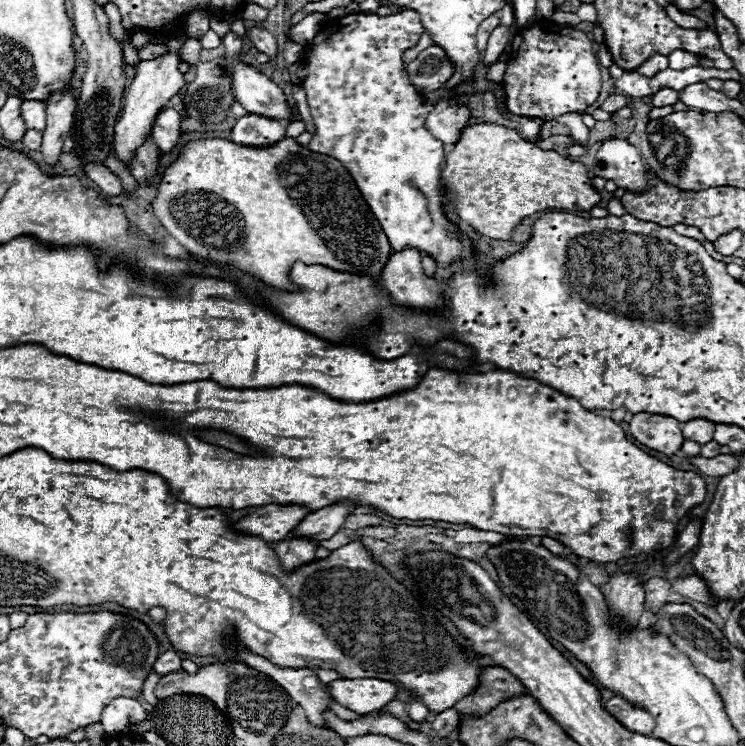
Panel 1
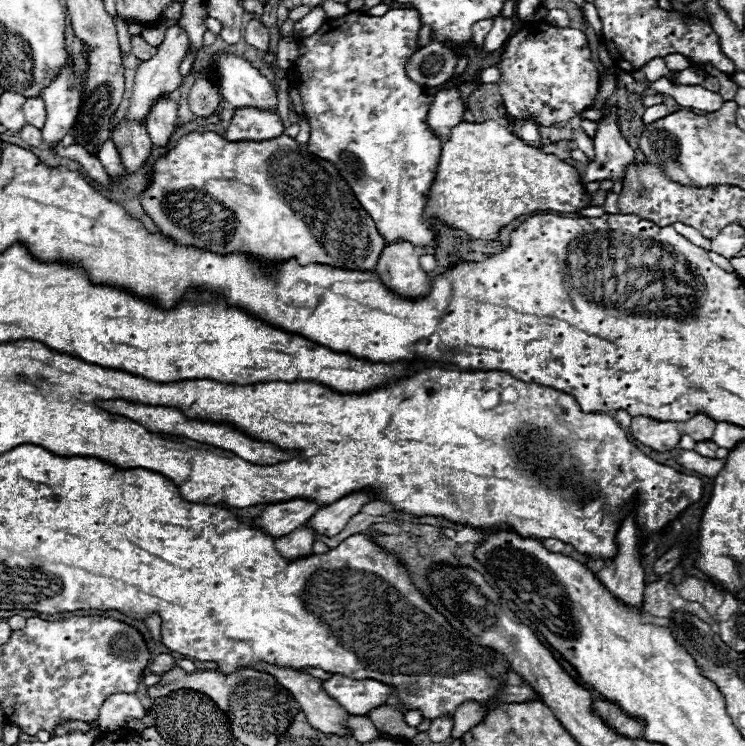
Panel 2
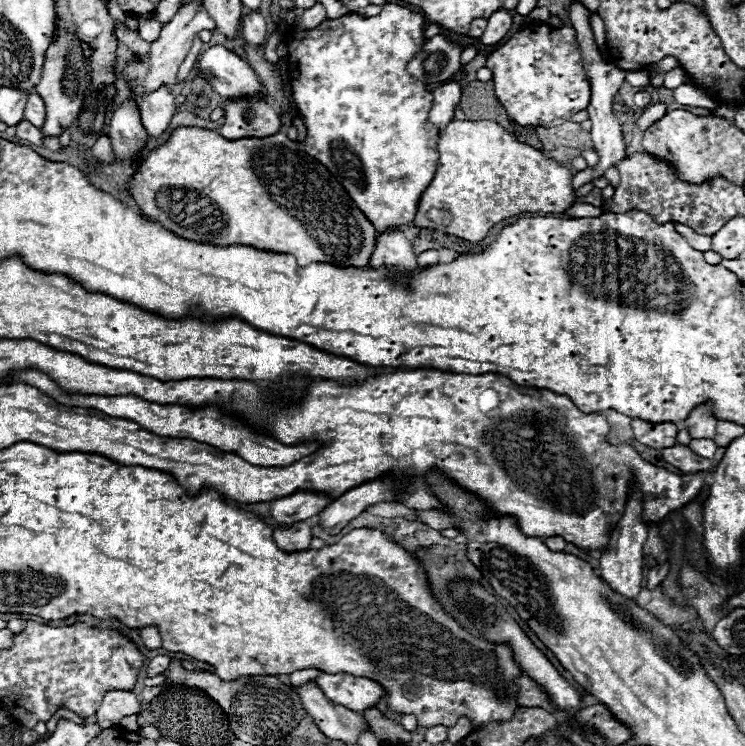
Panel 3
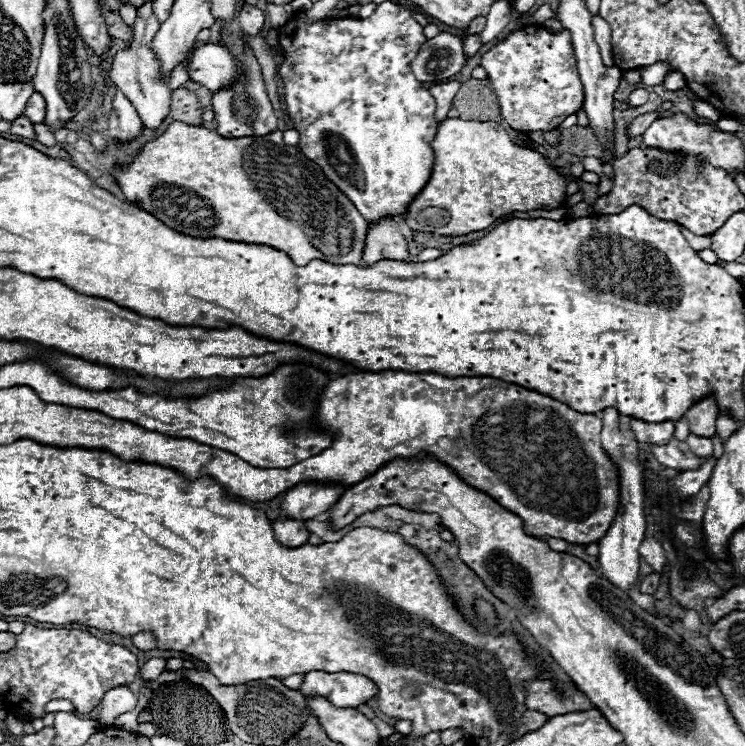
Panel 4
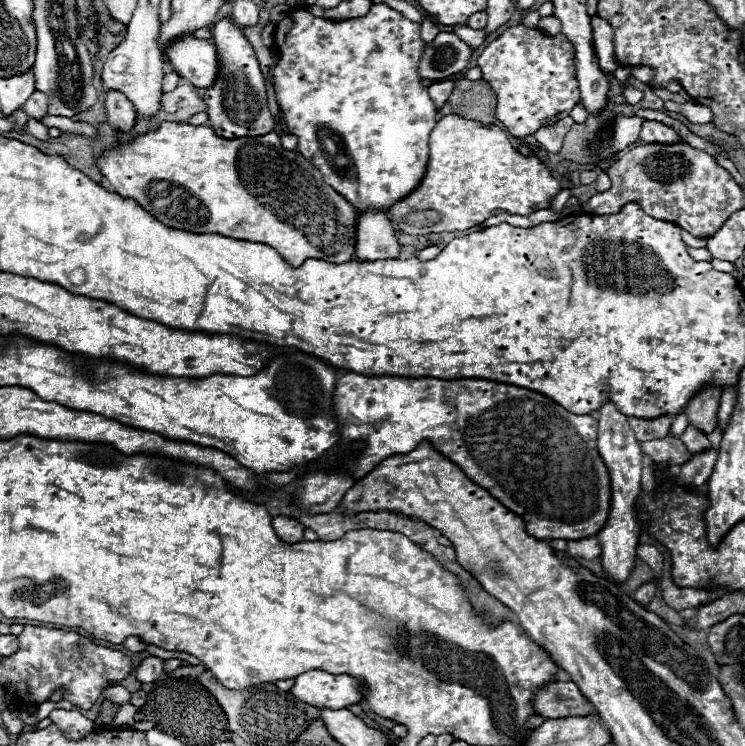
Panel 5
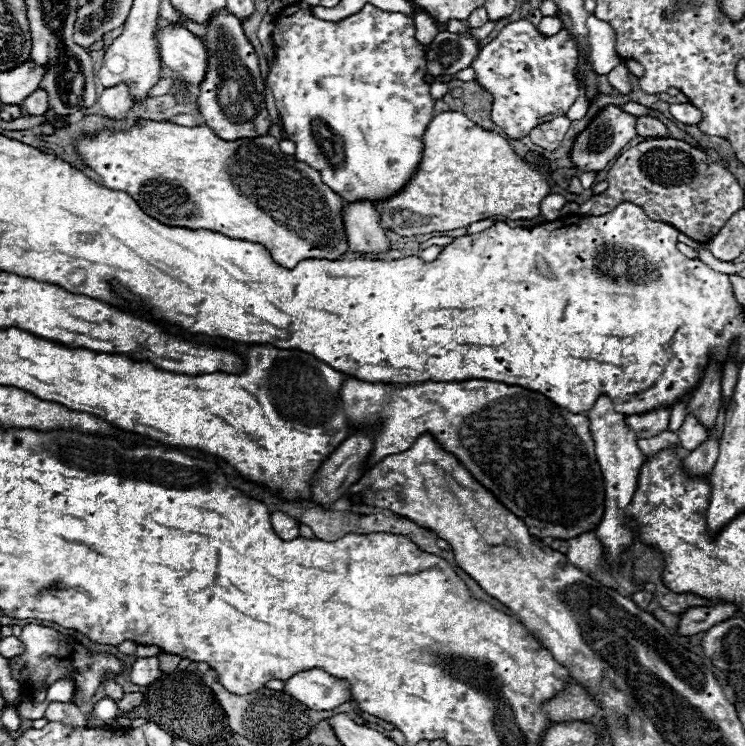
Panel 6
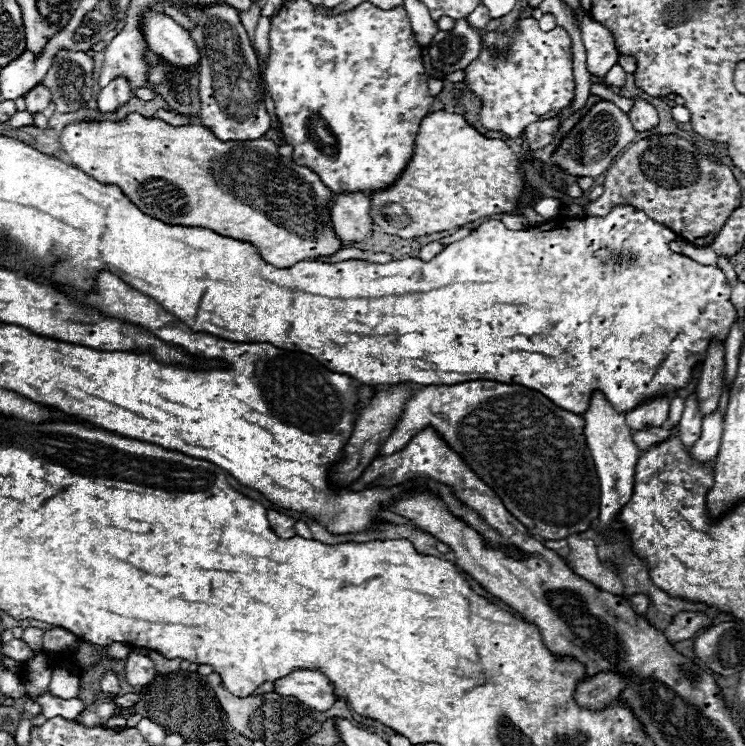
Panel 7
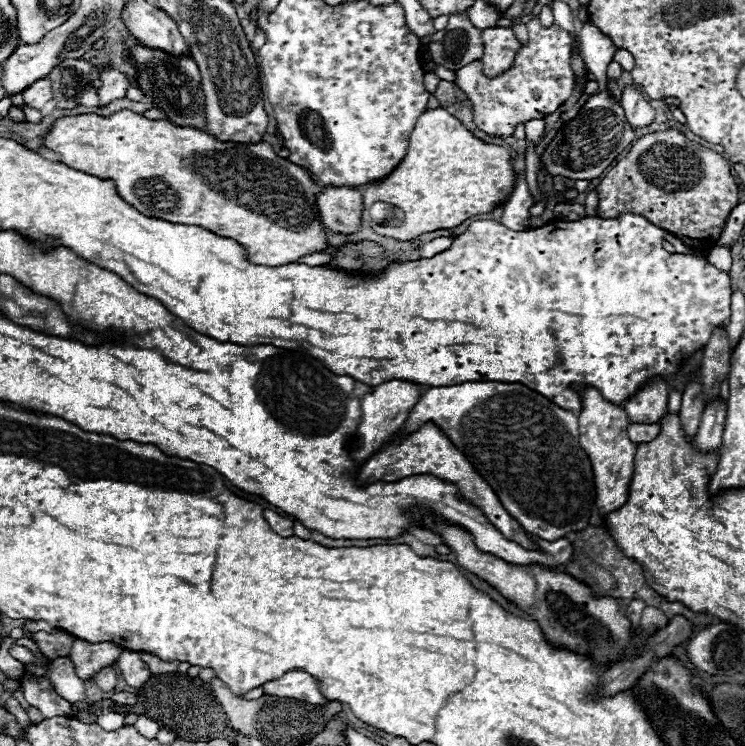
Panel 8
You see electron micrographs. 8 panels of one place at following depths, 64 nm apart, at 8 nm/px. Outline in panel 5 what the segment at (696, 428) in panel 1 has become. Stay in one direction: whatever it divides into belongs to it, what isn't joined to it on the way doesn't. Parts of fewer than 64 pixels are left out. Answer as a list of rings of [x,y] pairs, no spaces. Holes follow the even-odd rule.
[[[706,384],[684,408],[688,422],[710,434],[716,428],[720,406],[720,388],[714,384]]]

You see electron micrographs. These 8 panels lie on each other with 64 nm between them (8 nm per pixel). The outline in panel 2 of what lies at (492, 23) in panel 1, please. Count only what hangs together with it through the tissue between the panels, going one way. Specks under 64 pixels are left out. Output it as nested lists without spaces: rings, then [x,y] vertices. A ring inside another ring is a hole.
[[[480,20],[480,22],[476,22],[472,26],[472,40],[478,46],[482,46],[482,42],[484,42],[484,38],[486,38],[486,34],[488,34],[490,28],[492,28],[492,20]]]

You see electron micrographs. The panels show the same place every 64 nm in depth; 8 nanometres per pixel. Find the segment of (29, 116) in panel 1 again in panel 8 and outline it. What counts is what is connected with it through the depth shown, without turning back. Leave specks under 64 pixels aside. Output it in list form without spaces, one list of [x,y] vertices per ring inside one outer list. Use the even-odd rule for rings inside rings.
[[[46,76],[46,78],[40,78],[34,84],[30,84],[22,94],[24,94],[26,104],[40,110],[48,100],[52,100],[52,84],[50,84],[50,80]]]

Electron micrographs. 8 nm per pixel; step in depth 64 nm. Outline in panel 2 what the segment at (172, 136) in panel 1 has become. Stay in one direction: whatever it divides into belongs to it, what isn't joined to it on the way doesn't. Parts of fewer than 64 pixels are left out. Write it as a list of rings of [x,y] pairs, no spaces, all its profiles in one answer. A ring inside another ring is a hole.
[[[160,96],[152,102],[152,106],[144,118],[144,126],[156,146],[168,144],[168,138],[174,132],[174,126],[178,122],[176,108],[178,108],[178,104],[170,96]]]

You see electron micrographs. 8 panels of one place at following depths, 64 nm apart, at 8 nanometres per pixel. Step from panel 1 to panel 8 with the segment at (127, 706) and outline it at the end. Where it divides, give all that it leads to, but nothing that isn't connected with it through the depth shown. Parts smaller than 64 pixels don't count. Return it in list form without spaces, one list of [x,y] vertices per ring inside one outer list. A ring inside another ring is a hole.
[[[112,666],[100,668],[100,670],[94,674],[94,682],[96,682],[98,688],[102,688],[102,690],[106,690],[106,692],[114,690],[114,686],[116,686],[116,670],[114,670]]]

